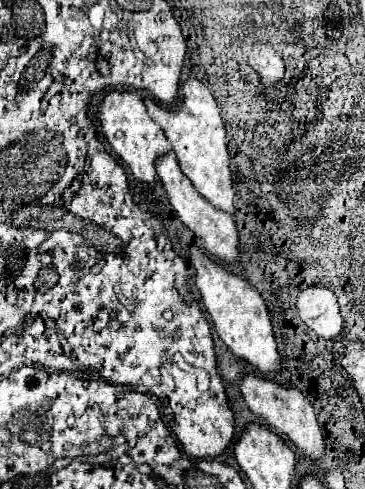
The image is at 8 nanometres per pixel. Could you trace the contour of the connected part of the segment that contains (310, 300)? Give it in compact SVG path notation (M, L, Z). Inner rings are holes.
M308 286L298 294L296 302L300 318L310 330L322 338L336 338L342 332L342 316L336 296L328 288Z

